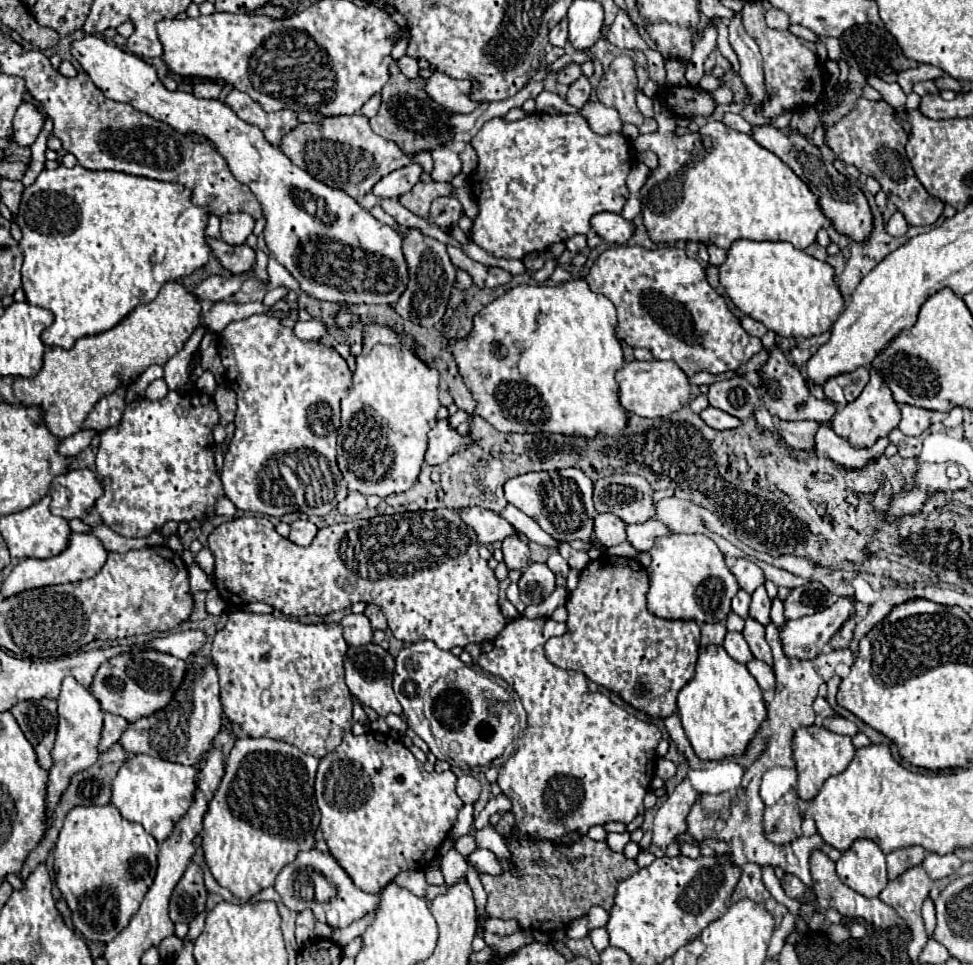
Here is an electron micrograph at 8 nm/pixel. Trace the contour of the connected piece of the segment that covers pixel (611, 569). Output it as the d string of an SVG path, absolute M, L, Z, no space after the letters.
M602 555L586 565L580 573L578 587L568 595L566 611L566 639L550 639L546 643L546 657L562 667L584 673L596 685L602 685L614 693L618 693L626 703L636 707L638 711L648 713L650 717L668 717L676 711L676 695L678 691L692 679L694 661L698 657L698 637L700 625L696 621L674 621L652 615L646 609L646 591L648 591L648 575L644 565L636 559Z

